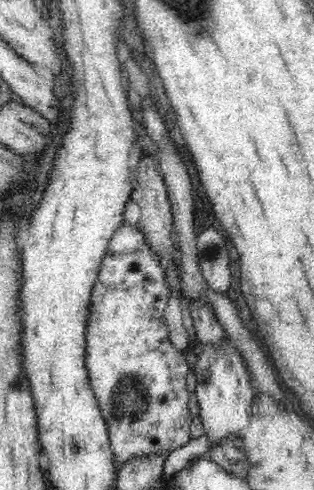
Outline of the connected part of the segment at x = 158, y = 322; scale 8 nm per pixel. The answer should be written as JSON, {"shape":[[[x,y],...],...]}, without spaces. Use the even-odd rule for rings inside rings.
{"shape":[[[127,223],[121,225],[111,237],[99,269],[98,281],[91,290],[90,318],[86,327],[86,369],[95,398],[107,420],[111,450],[114,451],[117,465],[153,452],[169,455],[192,438],[192,414],[188,408],[189,391],[186,380],[191,370],[185,356],[169,340],[163,309],[170,291],[165,283],[165,268],[158,255],[151,251],[142,229],[131,227]]]}

